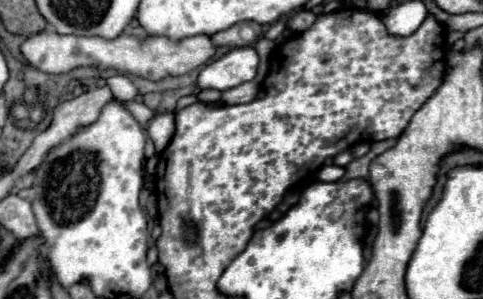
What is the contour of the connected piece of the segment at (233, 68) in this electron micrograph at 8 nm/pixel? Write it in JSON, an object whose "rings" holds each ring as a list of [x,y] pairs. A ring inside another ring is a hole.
{"rings":[[[234,48],[222,58],[204,66],[198,76],[200,88],[216,88],[220,92],[236,88],[256,78],[258,54],[254,48]]]}

